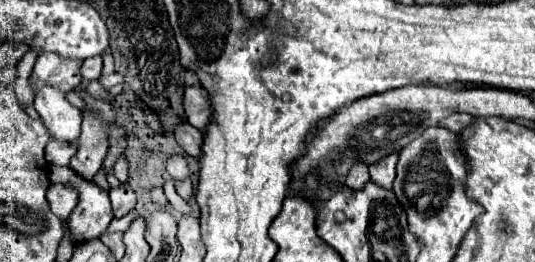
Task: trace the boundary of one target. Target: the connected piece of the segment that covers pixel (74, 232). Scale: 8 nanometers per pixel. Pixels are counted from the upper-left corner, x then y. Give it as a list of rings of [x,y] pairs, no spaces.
[[[51,166],[49,180],[71,182],[79,190],[79,204],[67,220],[71,244],[77,246],[99,238],[113,220],[109,194],[103,192],[95,182],[87,182],[81,176],[77,176],[69,166]]]

